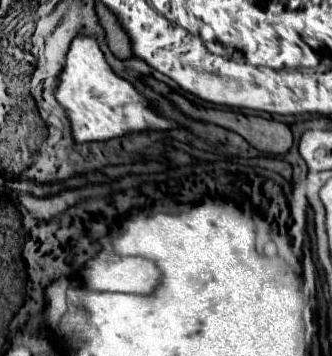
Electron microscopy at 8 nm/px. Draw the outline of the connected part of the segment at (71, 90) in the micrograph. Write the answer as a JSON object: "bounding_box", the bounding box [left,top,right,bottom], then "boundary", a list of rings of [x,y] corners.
{"bounding_box":[57,37,171,143],"boundary":[[[75,37],[67,55],[65,69],[61,73],[61,83],[57,89],[57,101],[65,107],[73,137],[77,143],[87,141],[107,141],[111,137],[125,135],[129,131],[137,133],[143,129],[169,129],[171,123],[161,119],[147,101],[135,91],[135,87],[119,79],[107,65],[99,45],[91,37]]]}

